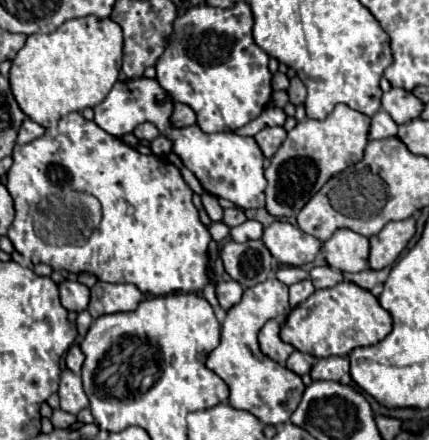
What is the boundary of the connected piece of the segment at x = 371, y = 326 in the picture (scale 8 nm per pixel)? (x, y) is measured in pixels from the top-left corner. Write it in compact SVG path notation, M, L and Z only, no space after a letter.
M342 281L334 287L314 291L302 305L298 305L282 325L280 337L302 353L310 353L318 359L332 355L348 355L356 347L368 347L382 341L392 331L390 313L378 303L378 299L358 287L356 283Z

